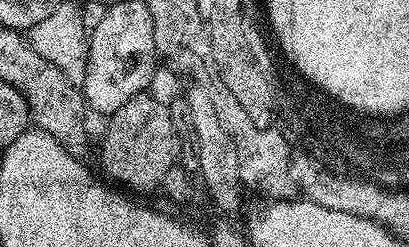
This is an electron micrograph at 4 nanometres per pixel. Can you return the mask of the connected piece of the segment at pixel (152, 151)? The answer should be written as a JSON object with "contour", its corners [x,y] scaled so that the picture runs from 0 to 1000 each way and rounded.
{"contour":[[[347,372],[311,405],[264,482],[267,514],[247,559],[247,656],[259,696],[335,785],[364,785],[381,753],[386,765],[408,696],[435,668],[433,636],[443,623],[443,543],[421,494],[411,425],[369,385]]]}

